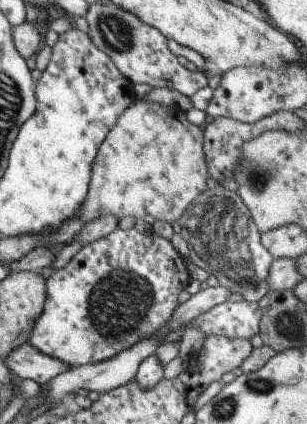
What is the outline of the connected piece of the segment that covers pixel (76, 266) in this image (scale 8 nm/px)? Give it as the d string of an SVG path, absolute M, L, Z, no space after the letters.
M118 228L106 239L83 246L63 269L54 271L47 279L46 307L29 343L46 355L74 367L113 358L142 339L160 333L162 327L170 324L174 311L180 307L180 295L190 285L193 274L188 267L184 267L182 256L179 256L178 263L178 259L168 257L154 241L156 237L153 233L144 235L138 229Z

